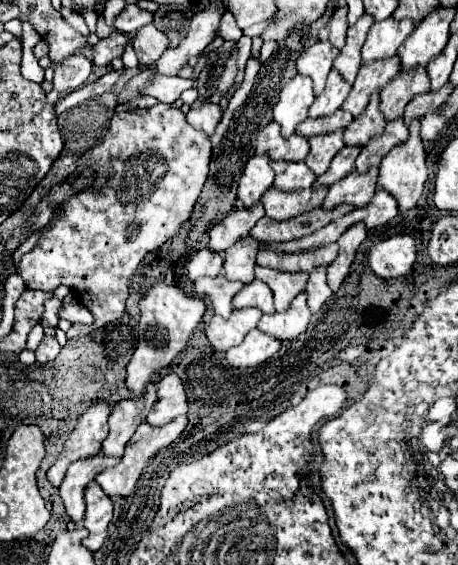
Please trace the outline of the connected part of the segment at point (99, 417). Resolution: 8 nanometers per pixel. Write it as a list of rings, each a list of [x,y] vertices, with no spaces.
[[[106,402],[92,404],[86,412],[78,416],[78,424],[70,432],[64,450],[60,452],[54,466],[48,470],[48,480],[54,486],[62,484],[66,468],[74,460],[100,452],[100,446],[108,434],[108,416],[110,416],[110,406]]]

